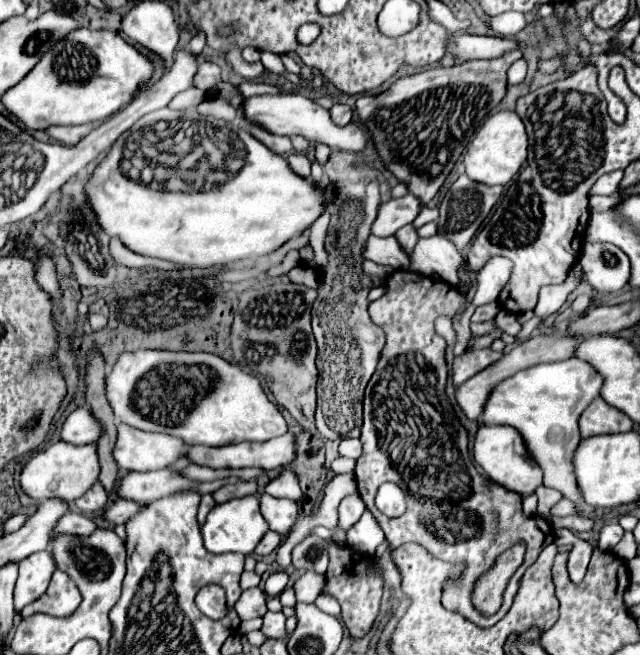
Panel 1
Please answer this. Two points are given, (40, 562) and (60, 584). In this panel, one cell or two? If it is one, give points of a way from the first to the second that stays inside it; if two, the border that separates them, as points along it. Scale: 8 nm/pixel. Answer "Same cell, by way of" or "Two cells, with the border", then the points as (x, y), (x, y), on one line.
Two cells, with the border (19, 613), (28, 604), (42, 597), (42, 594), (44, 594), (49, 586), (54, 570), (57, 569)

